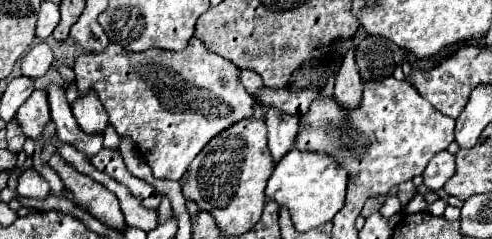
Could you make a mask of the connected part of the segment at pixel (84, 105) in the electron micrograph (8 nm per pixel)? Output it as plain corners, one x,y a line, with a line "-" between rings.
87,92
85,96
79,96
73,104
71,104
73,116
79,124
81,130
93,134
93,132
103,132
107,126
107,112
101,106
101,102
97,100
95,92

